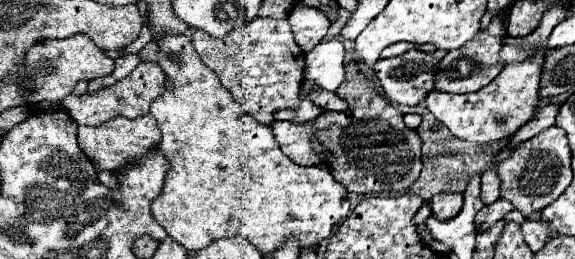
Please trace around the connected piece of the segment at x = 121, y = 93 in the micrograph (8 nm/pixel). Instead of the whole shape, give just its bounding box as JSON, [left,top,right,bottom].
[61,62,165,126]

